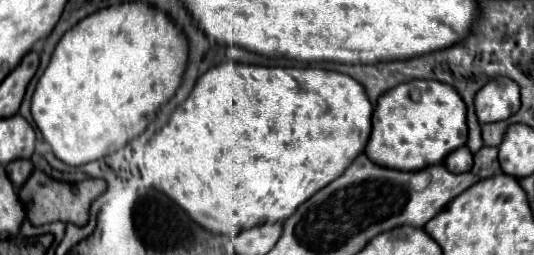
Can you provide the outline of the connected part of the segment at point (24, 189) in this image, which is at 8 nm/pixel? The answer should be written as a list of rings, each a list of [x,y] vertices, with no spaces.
[[[34,171],[32,177],[20,187],[18,199],[20,199],[22,207],[24,207],[26,219],[34,227],[40,227],[40,225],[46,225],[46,223],[54,223],[54,221],[64,221],[64,223],[74,223],[78,227],[84,227],[86,221],[88,221],[90,203],[100,193],[104,193],[104,189],[106,189],[106,181],[104,179],[86,179],[86,181],[76,183],[76,185],[68,185],[68,183],[60,183],[60,181],[50,179],[42,171]]]

